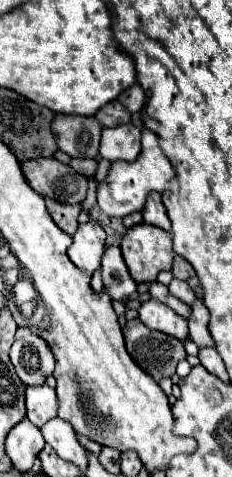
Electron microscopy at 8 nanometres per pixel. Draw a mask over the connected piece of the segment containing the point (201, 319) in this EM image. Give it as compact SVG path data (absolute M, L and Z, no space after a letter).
M196 301L192 305L192 315L188 319L188 327L190 327L190 339L198 345L198 347L214 347L214 339L208 331L208 309L202 305L202 301Z

